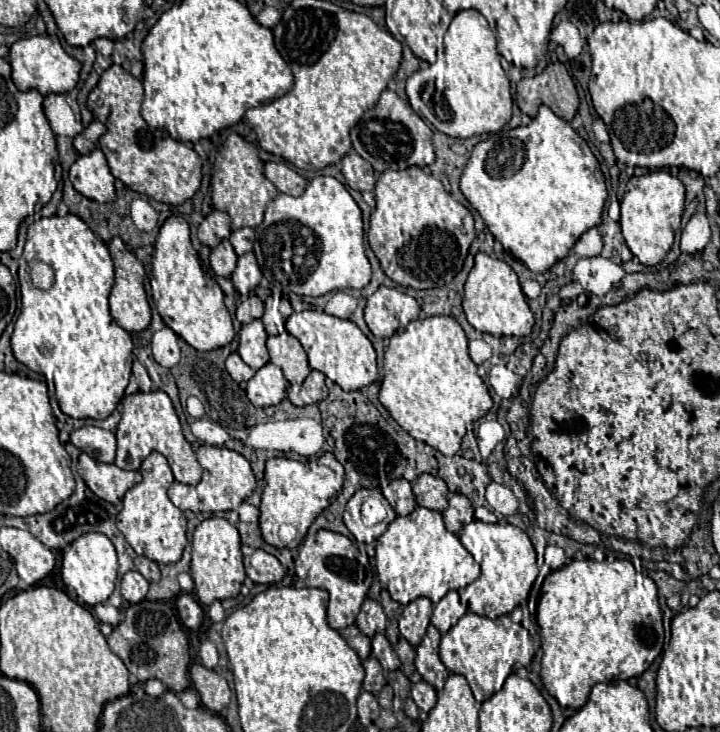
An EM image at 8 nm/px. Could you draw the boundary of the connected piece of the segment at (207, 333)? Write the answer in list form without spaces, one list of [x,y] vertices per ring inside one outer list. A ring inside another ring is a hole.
[[[170,216],[162,224],[154,244],[150,280],[152,300],[164,324],[170,326],[190,346],[202,352],[230,344],[236,334],[232,318],[224,306],[224,292],[213,278],[205,277],[198,260],[198,252],[190,244],[188,222],[182,216]]]

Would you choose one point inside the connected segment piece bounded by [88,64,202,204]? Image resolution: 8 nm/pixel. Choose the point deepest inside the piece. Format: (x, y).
(147, 160)

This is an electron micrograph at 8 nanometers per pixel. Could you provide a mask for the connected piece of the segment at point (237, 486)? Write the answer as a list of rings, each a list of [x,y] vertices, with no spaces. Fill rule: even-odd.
[[[200,446],[196,452],[200,466],[204,470],[202,480],[196,486],[186,486],[174,482],[168,490],[168,496],[174,506],[180,510],[192,510],[192,512],[228,512],[236,510],[256,488],[256,478],[254,472],[248,464],[248,460],[228,448],[218,448],[218,446]]]

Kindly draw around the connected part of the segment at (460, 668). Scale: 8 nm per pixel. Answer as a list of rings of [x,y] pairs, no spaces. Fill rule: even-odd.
[[[466,612],[456,626],[442,634],[440,642],[440,658],[444,666],[468,680],[478,702],[484,702],[500,691],[508,674],[526,668],[535,652],[535,641],[530,632],[522,624],[514,624],[510,616],[492,620],[474,612]]]

